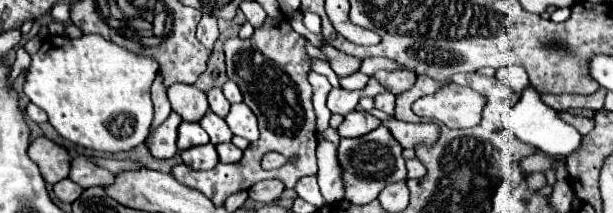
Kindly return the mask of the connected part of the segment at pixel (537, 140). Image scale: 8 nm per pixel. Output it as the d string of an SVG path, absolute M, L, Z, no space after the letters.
M531 85L523 91L519 103L507 111L503 127L509 129L511 133L515 133L523 143L533 145L533 147L541 149L543 153L551 153L551 155L559 155L559 157L569 157L571 153L575 153L575 149L579 149L579 145L583 141L583 135L579 135L579 131L575 127L567 125L559 117L559 111L545 105L541 95Z

